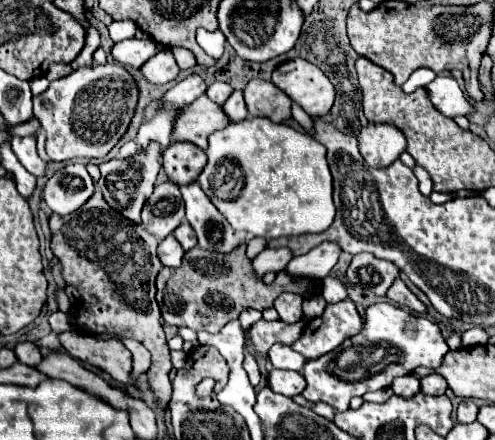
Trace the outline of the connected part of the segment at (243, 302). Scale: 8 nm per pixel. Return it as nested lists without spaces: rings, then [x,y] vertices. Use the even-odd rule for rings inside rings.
[[[246,244],[236,248],[236,252],[226,252],[220,256],[220,252],[208,252],[204,248],[192,248],[184,254],[180,268],[162,268],[156,278],[156,300],[160,304],[160,312],[166,324],[174,324],[178,328],[188,326],[192,330],[208,330],[208,332],[220,332],[224,324],[230,320],[236,320],[242,310],[254,308],[254,310],[266,310],[272,308],[274,300],[282,292],[300,294],[302,298],[320,294],[322,282],[316,278],[300,278],[292,276],[286,270],[278,274],[278,278],[272,284],[264,284],[262,278],[256,278],[252,272],[252,260],[246,256]],[[198,260],[210,260],[208,266],[212,268],[226,268],[226,274],[208,274],[198,268]]]

